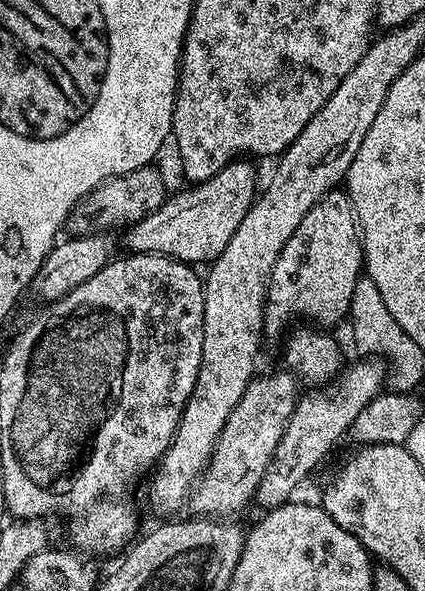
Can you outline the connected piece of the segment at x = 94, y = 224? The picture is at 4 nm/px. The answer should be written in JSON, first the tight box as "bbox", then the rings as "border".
{"bbox":[66,166,168,236],"border":[[[153,166],[138,168],[123,176],[110,177],[82,198],[67,218],[66,227],[73,236],[86,236],[90,233],[108,231],[119,222],[131,225],[146,217],[152,210],[158,209],[167,195],[168,188],[166,189],[161,175]]]}

